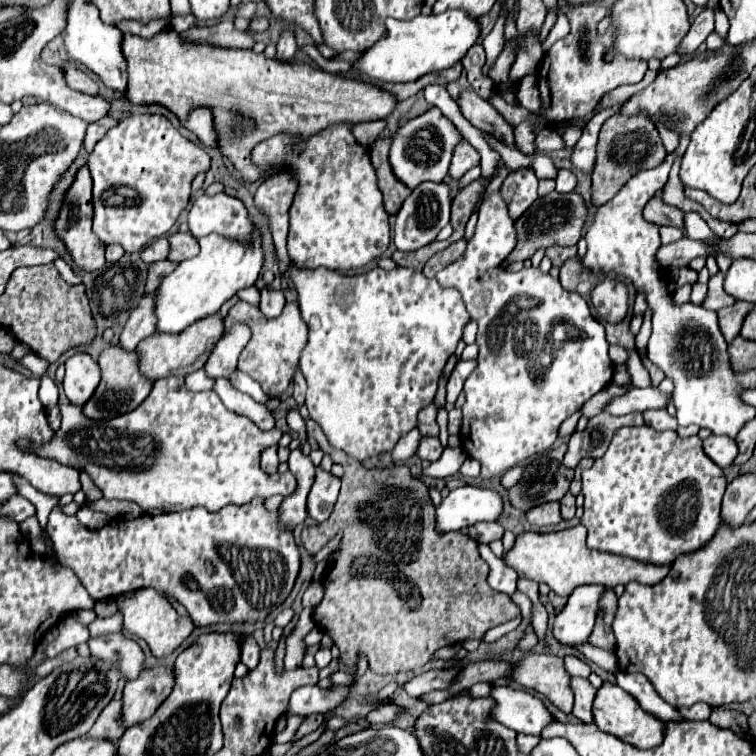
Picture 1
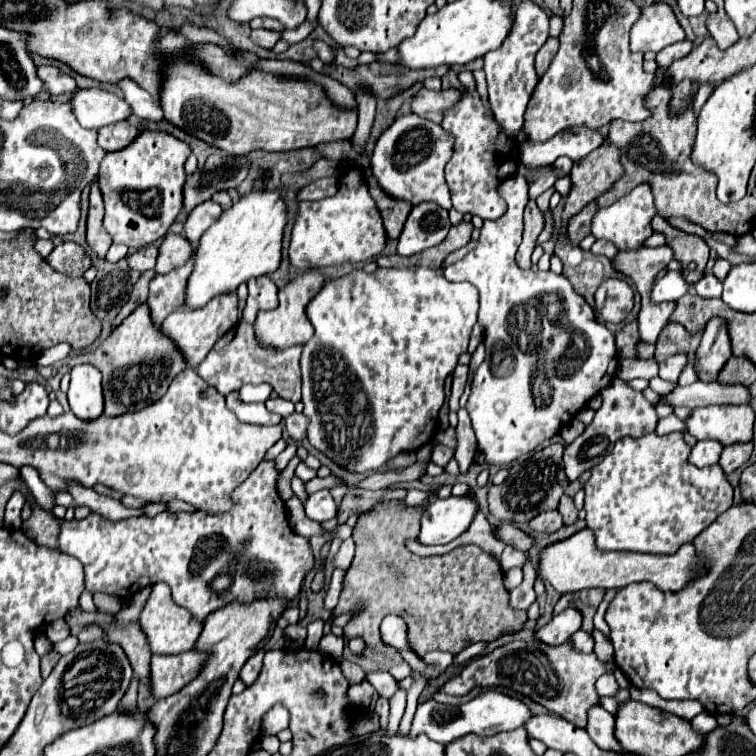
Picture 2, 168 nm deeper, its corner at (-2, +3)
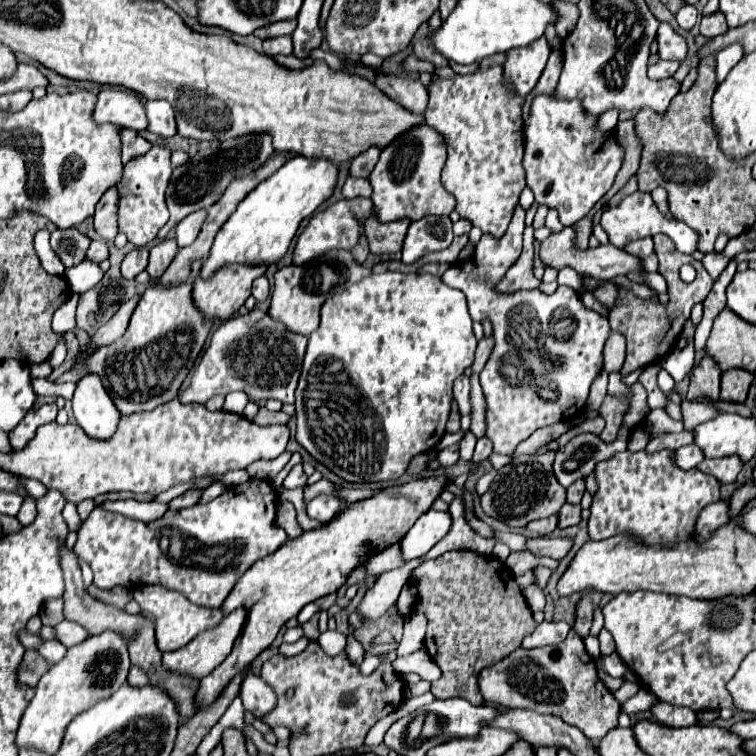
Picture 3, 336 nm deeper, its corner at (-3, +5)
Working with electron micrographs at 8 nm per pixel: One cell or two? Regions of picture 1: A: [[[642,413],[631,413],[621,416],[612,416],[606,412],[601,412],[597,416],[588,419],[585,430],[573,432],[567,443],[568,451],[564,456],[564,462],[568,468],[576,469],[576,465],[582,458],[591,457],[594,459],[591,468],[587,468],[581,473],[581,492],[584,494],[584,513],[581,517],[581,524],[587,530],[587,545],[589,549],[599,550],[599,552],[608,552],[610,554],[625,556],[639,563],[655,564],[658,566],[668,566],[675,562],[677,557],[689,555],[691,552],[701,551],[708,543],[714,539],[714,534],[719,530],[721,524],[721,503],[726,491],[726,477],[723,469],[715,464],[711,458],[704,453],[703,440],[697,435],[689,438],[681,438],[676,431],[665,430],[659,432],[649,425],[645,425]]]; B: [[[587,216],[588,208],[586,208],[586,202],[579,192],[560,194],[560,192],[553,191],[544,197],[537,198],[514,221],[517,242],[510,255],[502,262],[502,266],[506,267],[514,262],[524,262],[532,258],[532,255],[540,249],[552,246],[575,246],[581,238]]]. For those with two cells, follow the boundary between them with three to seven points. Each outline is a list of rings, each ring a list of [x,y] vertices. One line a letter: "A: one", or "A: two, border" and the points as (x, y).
A: two, border (644, 425), (620, 427), (613, 434), (604, 453), (594, 459)
B: one

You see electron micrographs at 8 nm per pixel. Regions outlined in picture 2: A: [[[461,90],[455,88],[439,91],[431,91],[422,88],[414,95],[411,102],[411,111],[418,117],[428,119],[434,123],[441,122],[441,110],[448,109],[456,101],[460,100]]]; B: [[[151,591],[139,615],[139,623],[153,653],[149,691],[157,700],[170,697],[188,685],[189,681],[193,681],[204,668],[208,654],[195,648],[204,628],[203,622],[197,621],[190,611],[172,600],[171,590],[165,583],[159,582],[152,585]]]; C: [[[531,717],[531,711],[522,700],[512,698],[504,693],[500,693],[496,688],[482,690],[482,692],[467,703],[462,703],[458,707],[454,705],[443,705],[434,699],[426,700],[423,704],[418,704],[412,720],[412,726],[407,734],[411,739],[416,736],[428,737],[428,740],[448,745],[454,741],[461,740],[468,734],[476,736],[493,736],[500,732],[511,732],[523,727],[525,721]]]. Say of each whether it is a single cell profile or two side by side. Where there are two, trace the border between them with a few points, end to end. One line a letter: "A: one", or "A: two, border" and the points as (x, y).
A: one
B: two, border (194, 648), (192, 647), (177, 654), (153, 654)
C: one

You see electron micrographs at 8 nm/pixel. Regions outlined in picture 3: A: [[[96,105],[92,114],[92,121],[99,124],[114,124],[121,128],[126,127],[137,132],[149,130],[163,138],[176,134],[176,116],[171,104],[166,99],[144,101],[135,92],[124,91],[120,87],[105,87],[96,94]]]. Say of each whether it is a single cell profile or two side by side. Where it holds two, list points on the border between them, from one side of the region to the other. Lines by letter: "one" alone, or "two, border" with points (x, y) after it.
A: two, border (145, 101), (143, 108), (147, 129)

